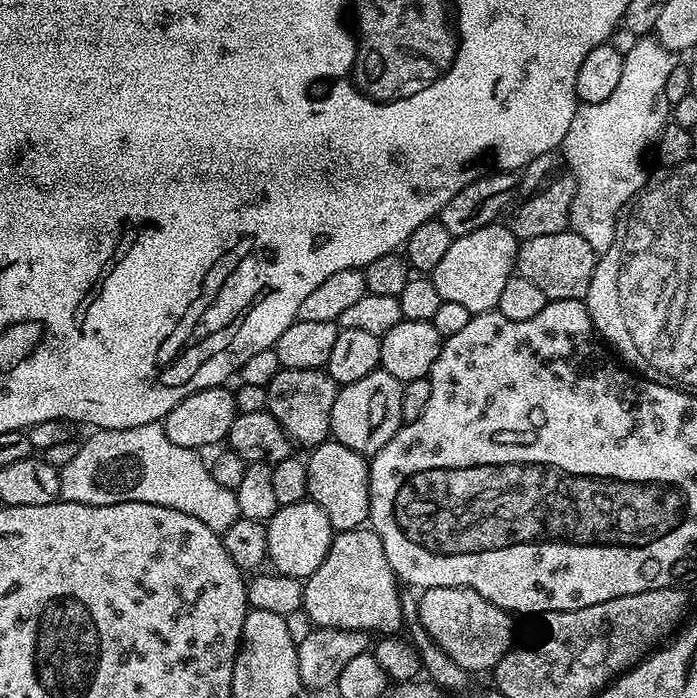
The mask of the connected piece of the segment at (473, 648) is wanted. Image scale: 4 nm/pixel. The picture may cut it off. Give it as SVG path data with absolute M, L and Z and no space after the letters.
M425 588L419 597L420 622L429 632L430 638L450 656L460 667L475 674L483 668L495 669L497 662L513 647L512 620L513 617L503 608L491 604L482 594L472 588Z

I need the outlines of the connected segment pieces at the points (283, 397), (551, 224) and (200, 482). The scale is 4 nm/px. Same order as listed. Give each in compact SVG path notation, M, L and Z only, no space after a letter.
M281 368L278 374L274 374L267 389L267 411L272 413L275 420L286 429L297 445L315 446L323 444L325 440L329 439L334 398L338 391L338 385L325 369Z
M559 151L534 158L524 165L516 195L507 209L506 223L509 230L515 234L517 241L565 231L569 227L568 219L572 213L575 193L576 179Z
M163 423L143 424L133 428L102 428L91 434L93 436L88 441L80 444L74 459L66 462L66 466L60 469L60 500L94 506L110 506L122 502L157 504L182 510L182 514L198 518L198 522L210 526L210 530L217 534L223 534L231 524L240 519L235 491L218 486L218 482L212 477L211 467L200 457L203 455L197 449L183 448L170 442Z

